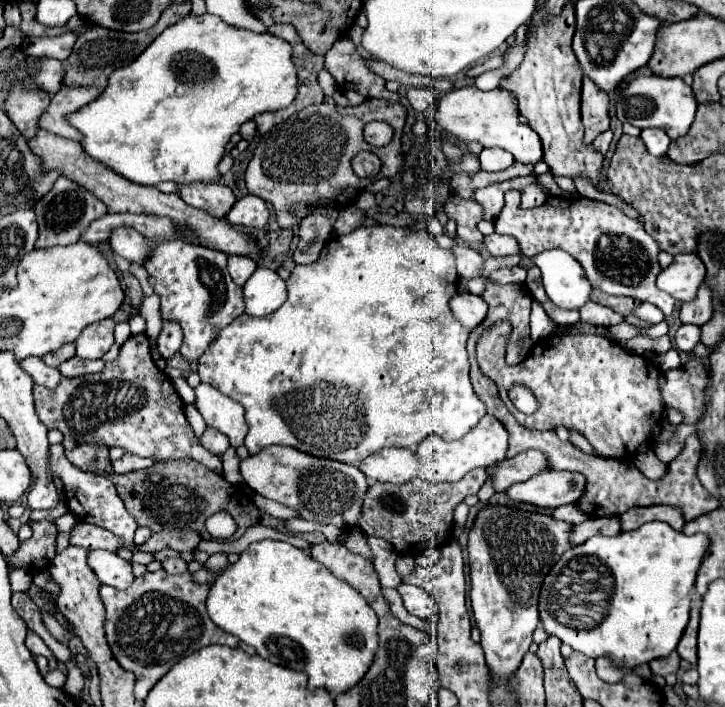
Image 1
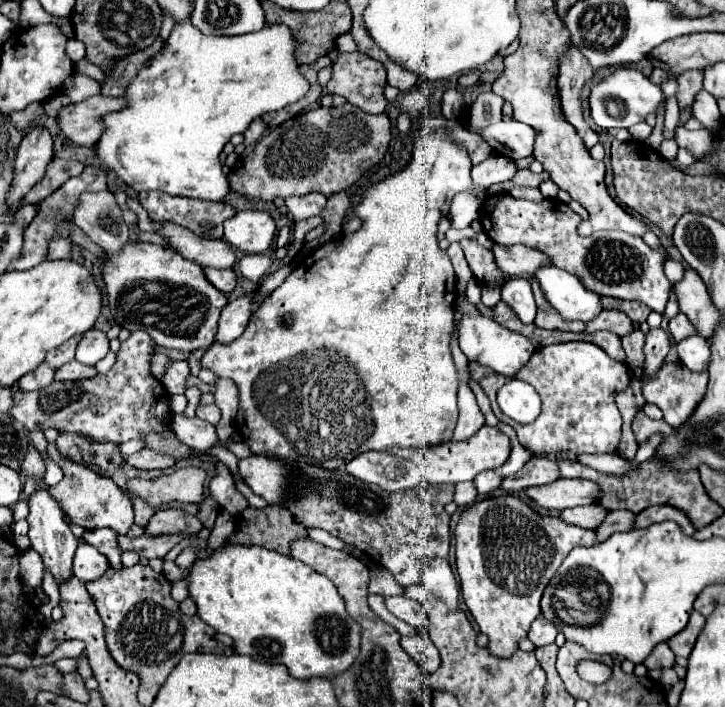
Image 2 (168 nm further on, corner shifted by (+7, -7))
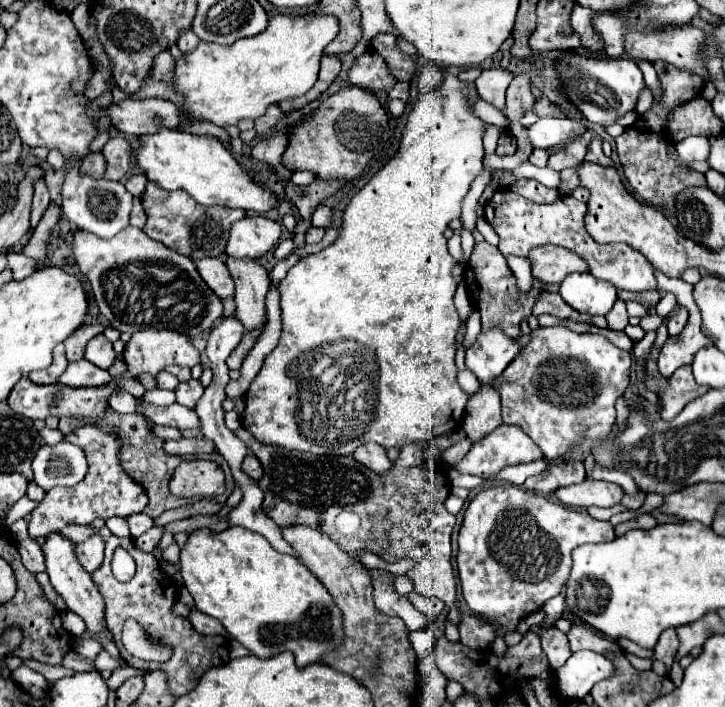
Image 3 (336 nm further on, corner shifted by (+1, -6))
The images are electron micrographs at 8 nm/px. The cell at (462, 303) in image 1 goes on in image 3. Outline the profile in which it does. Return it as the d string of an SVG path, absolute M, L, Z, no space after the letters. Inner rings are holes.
M493 329L491 333L481 333L477 341L465 353L465 365L481 385L491 385L497 375L519 355L521 345L505 333Z

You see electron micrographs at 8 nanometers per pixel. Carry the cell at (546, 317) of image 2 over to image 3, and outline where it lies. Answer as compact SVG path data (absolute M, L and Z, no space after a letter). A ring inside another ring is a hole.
M543 291L543 295L539 297L539 301L533 307L533 315L541 315L541 313L551 313L555 317L561 319L573 319L579 323L593 323L597 327L607 327L605 317L597 317L597 315L587 315L587 313L579 313L575 309L571 309L563 297L555 291Z

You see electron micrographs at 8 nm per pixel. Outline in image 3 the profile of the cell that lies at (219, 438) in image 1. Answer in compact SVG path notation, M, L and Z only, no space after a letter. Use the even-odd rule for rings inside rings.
M143 397L137 399L137 413L145 415L153 425L167 425L175 429L199 429L199 417L193 409L179 403L173 405L153 405Z

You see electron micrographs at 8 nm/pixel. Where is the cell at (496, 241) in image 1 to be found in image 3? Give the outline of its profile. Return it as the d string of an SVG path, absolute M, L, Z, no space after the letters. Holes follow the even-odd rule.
M557 245L535 247L529 259L533 263L533 277L549 285L559 285L569 273L587 271L587 263L575 251Z

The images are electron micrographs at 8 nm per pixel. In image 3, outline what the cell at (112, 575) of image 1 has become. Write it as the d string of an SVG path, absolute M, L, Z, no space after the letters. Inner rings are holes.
M95 533L87 541L75 545L75 555L77 555L79 563L89 573L93 573L103 563L103 547L105 547L105 541L103 541L103 537L99 533Z

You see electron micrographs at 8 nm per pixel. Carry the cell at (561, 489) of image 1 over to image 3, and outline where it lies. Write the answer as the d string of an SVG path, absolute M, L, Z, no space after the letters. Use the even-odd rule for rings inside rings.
M583 481L579 485L563 487L555 491L555 497L569 507L587 509L591 505L597 507L611 507L623 499L625 491L617 483L609 481Z

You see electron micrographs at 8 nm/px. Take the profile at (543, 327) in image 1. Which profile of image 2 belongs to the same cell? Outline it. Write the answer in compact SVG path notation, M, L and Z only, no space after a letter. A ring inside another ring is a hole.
M513 278L505 284L501 298L511 304L515 314L523 324L531 324L535 318L535 300L531 294L531 284L525 278Z

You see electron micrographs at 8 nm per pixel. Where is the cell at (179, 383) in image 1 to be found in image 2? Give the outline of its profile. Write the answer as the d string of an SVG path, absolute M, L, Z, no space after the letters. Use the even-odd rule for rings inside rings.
M199 404L197 406L197 416L203 418L203 420L207 420L207 422L211 422L211 424L217 424L219 418L221 418L221 412L219 412L219 408L215 404L211 404L211 406Z

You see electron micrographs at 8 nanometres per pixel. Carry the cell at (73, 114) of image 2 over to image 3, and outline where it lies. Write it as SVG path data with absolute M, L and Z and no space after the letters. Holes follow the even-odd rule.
M125 99L109 107L111 123L127 135L157 133L161 127L175 129L179 125L179 109L167 99Z

